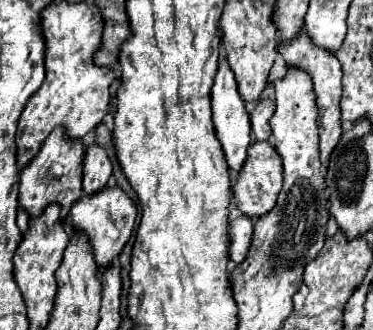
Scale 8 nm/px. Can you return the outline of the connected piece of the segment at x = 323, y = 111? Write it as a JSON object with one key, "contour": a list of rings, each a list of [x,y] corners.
{"contour":[[[302,31],[292,43],[280,45],[278,51],[282,53],[288,67],[296,67],[306,71],[312,77],[314,93],[316,93],[316,105],[318,105],[318,133],[320,133],[320,159],[326,165],[334,145],[338,143],[338,137],[342,135],[340,129],[340,95],[342,95],[342,71],[338,65],[338,59],[332,53],[326,53],[324,49],[314,49],[310,45],[310,37],[306,37],[306,31]]]}

